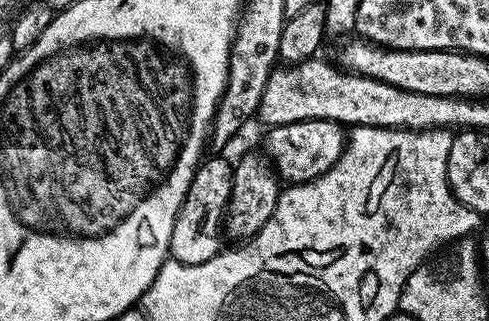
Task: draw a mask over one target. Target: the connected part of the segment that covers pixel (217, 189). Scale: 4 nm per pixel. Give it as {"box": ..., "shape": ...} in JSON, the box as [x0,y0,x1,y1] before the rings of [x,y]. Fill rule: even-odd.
{"box":[169,156,233,266],"shape":[[[220,156],[209,158],[200,161],[199,169],[196,170],[193,180],[189,184],[187,199],[183,201],[177,220],[173,224],[169,254],[174,261],[186,266],[207,262],[221,250],[219,234],[221,238],[221,223],[224,221],[227,205],[231,199],[231,185],[233,184],[231,171],[233,166]]]}

